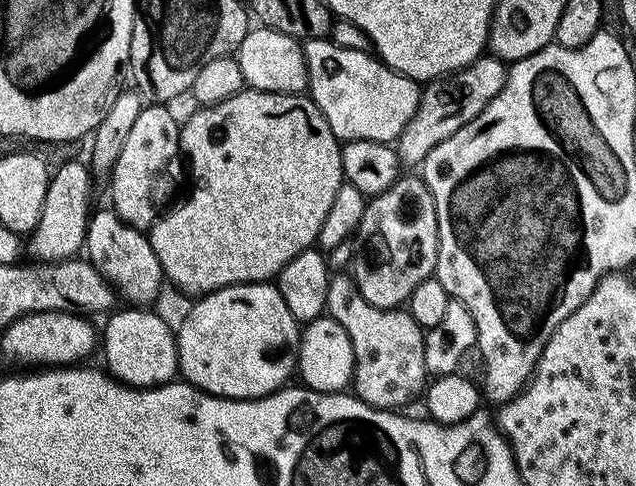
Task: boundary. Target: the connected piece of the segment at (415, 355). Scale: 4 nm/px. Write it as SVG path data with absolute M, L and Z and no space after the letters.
M336 272L331 275L324 290L324 306L327 317L338 320L350 336L350 348L354 348L354 372L351 389L355 397L368 406L393 412L404 408L407 402L421 397L430 375L426 368L424 340L426 331L414 320L407 309L383 310L366 300L356 286L351 273Z

